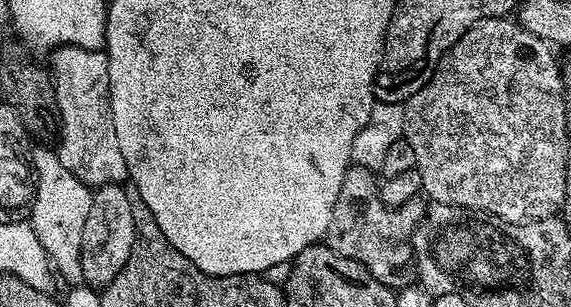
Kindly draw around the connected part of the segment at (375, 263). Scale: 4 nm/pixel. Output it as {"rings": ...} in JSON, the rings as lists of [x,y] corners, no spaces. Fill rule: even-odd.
{"rings":[[[348,168],[341,182],[341,194],[333,202],[333,214],[325,243],[337,254],[361,262],[377,282],[392,290],[406,288],[416,279],[415,255],[411,253],[411,236],[423,221],[425,204],[416,198],[405,202],[400,208],[386,208],[379,197],[379,184],[366,168]]]}

